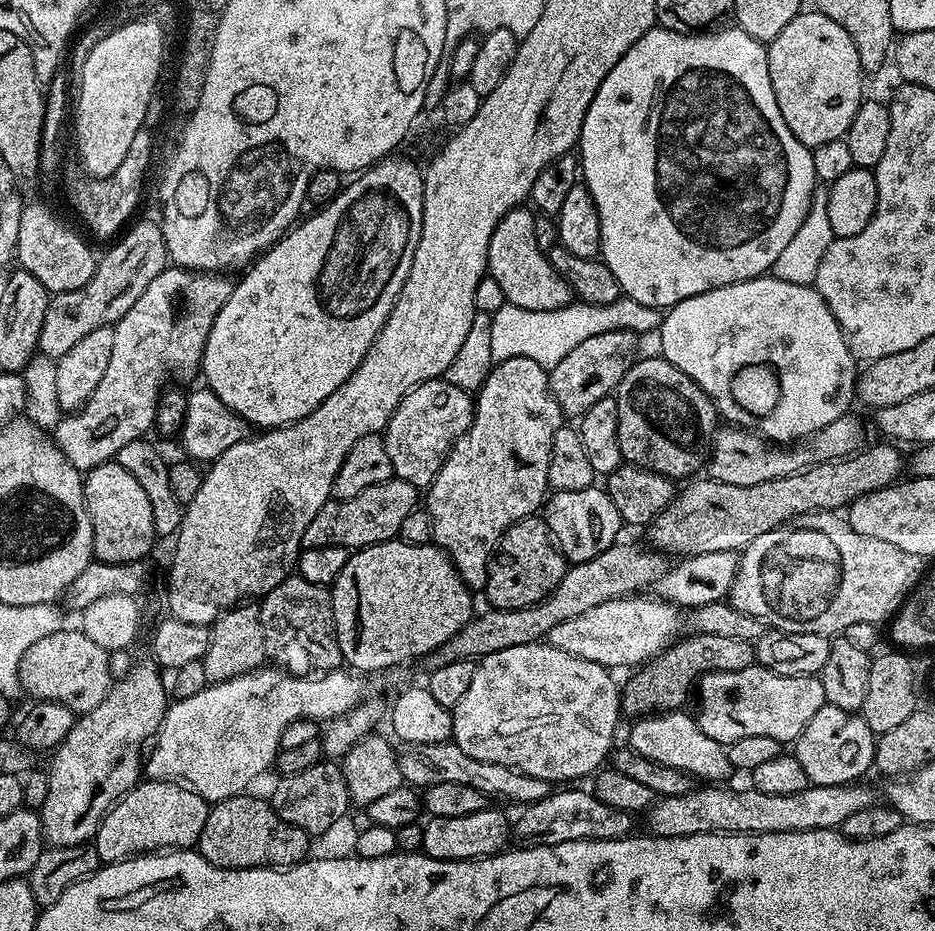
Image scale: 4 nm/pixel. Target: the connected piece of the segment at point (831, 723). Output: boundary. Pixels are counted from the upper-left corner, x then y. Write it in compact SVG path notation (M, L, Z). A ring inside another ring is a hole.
M826 702L820 707L818 714L814 714L810 722L806 722L802 734L794 742L794 755L802 765L802 770L806 770L809 784L851 784L859 781L860 775L867 768L873 767L877 739L877 733L872 732L870 726L866 726L863 716Z

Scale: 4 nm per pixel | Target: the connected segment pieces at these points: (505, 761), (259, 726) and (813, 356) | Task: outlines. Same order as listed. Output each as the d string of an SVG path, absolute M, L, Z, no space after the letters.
M537 642L526 646L510 646L506 650L498 650L489 656L481 656L474 678L466 689L466 694L451 708L452 714L452 740L464 751L470 754L470 758L478 758L482 762L494 762L498 766L510 766L519 772L530 774L534 778L542 778L549 782L555 780L568 780L564 782L580 782L583 776L591 777L609 759L613 751L612 739L616 736L616 727L622 721L622 709L620 707L621 689L616 688L612 681L613 673L603 668L598 662L586 662L586 658L578 658L574 654L566 654L566 650L558 650L547 642Z
M261 666L238 678L209 684L208 687L198 690L198 694L190 694L190 698L179 698L169 703L154 743L147 749L146 759L142 764L143 775L150 780L175 780L193 788L200 797L209 802L239 796L247 789L244 788L247 784L254 783L267 768L271 769L275 765L276 753L281 749L282 730L286 730L290 722L327 722L346 714L365 699L364 680L363 675L352 670L293 676L279 666Z
M771 274L757 276L754 279L743 280L730 286L718 287L705 294L692 295L688 299L674 307L667 309L661 319L658 329L660 336L660 348L663 359L670 361L699 386L701 390L712 400L717 409L717 413L729 423L737 427L753 430L757 435L763 436L766 440L779 444L792 444L802 439L807 439L813 433L828 426L834 419L847 415L852 400L855 399L855 386L858 378L858 362L849 350L848 343L845 342L841 328L838 326L834 314L830 313L830 308L821 295L818 294L813 285L784 282Z

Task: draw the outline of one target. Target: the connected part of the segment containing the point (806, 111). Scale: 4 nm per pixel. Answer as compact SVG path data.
M802 10L778 38L767 41L766 47L770 86L790 134L811 149L822 146L822 142L845 139L866 96L866 73L858 62L858 50L854 50L850 34L826 14Z

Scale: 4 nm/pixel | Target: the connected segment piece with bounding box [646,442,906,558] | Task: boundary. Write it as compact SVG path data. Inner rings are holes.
M880 442L884 444L876 444L873 448L869 446L861 447L859 453L855 456L846 456L842 460L831 460L825 464L815 464L813 468L803 468L801 472L795 472L789 476L783 476L782 478L774 478L770 482L758 482L758 486L730 486L726 482L718 482L711 478L693 479L691 482L685 483L683 487L677 491L674 499L670 502L670 506L666 506L666 510L662 510L662 514L658 514L658 518L654 518L651 524L647 525L646 532L648 532L647 543L651 545L655 551L663 552L665 554L671 554L673 552L676 558L683 558L685 556L697 556L698 554L710 554L711 552L734 552L739 553L744 549L747 544L754 542L754 538L758 538L758 534L766 534L766 530L774 530L774 526L778 526L782 522L786 522L790 518L795 516L801 516L802 514L810 514L811 512L836 512L837 510L847 509L848 505L852 501L856 500L862 494L870 494L874 490L882 490L883 488L889 488L892 484L897 483L901 479L902 473L905 471L906 460L900 457L900 452L895 443L892 442Z

